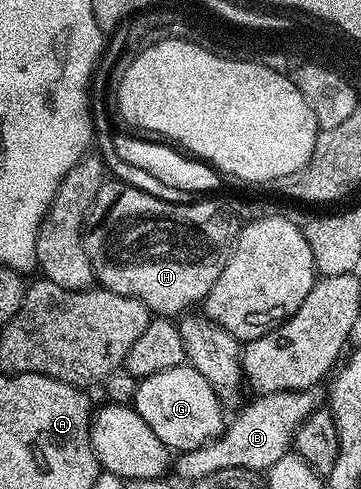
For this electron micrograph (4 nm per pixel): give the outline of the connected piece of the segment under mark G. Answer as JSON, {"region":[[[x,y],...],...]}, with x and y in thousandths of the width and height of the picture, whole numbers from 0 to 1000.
{"region":[[[518,742],[391,771],[366,830],[421,877],[421,888],[432,888],[432,896],[443,896],[443,904],[454,904],[454,912],[485,926],[543,920],[582,906],[601,898],[620,873],[615,820],[587,789],[576,789],[565,765]]]}

